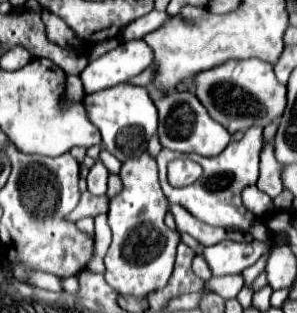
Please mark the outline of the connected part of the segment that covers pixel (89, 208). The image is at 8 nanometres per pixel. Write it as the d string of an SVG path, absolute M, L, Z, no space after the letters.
M84 191L78 207L66 219L70 223L76 223L78 219L84 219L84 217L92 217L94 219L96 215L102 215L102 213L108 213L108 197L106 195L94 197L92 193Z

